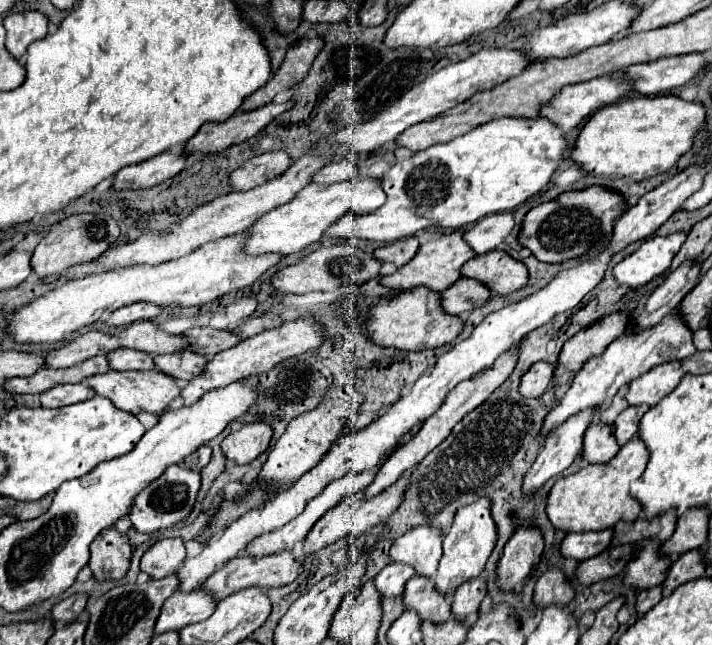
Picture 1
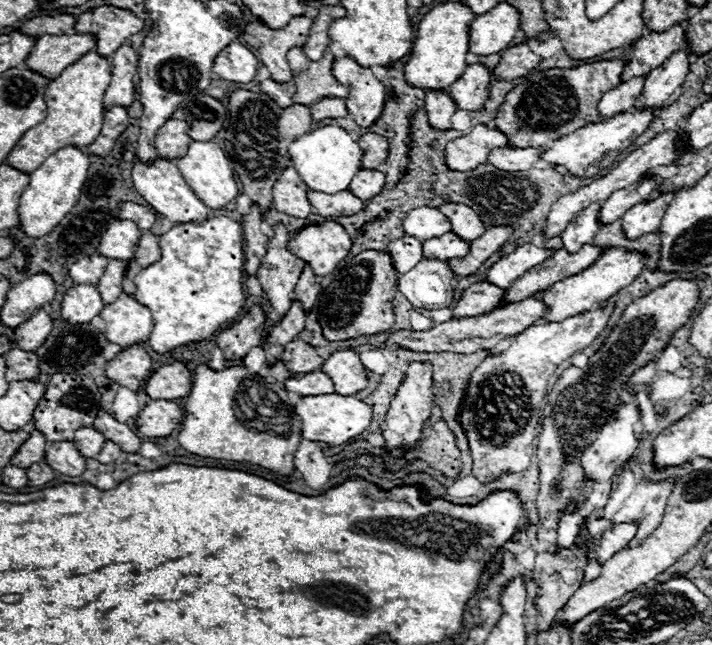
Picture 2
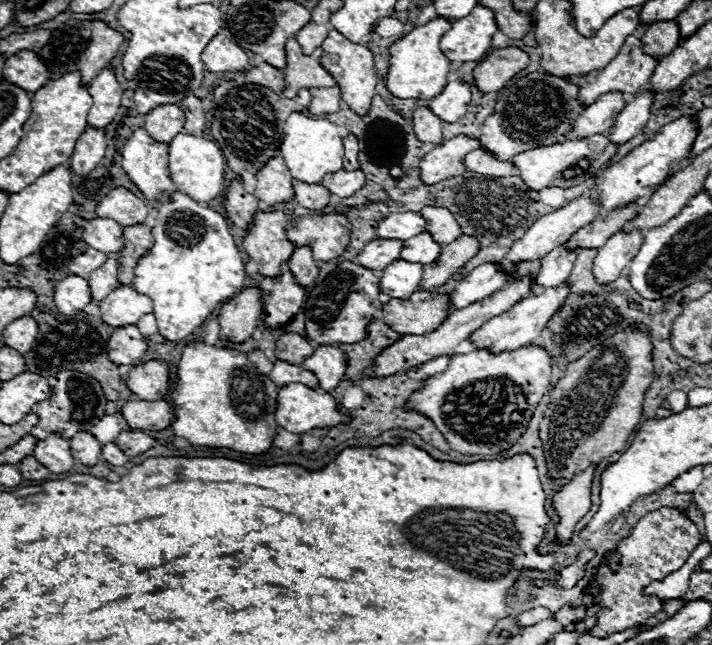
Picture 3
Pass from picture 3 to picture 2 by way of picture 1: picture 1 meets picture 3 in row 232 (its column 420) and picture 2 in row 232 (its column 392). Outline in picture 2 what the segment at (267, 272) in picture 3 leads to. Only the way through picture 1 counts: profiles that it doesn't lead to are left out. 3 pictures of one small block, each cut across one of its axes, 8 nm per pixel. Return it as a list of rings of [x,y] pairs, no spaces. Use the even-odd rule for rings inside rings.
[[[278,222],[274,226],[274,236],[268,242],[264,262],[256,272],[268,302],[280,316],[290,310],[290,304],[294,300],[294,286],[304,268],[304,262],[286,248],[288,238],[290,232],[282,222]]]

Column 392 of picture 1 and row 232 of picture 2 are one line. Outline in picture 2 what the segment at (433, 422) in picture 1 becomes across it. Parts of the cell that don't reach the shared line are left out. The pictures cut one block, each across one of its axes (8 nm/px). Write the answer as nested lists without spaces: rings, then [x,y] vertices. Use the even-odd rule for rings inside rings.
[[[442,204],[440,212],[452,222],[452,232],[460,234],[460,238],[468,238],[468,242],[480,238],[486,230],[480,216],[464,204]]]

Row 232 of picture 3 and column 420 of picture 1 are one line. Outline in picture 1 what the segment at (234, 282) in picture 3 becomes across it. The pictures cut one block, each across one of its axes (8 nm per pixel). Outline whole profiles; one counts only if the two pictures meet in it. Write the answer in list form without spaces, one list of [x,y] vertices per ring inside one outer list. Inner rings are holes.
[[[498,118],[486,122],[474,128],[474,132],[466,132],[444,144],[434,144],[390,166],[380,176],[382,190],[386,192],[386,204],[362,216],[358,216],[356,212],[346,212],[346,216],[340,216],[334,224],[330,224],[330,228],[326,228],[324,236],[344,240],[396,242],[400,238],[414,236],[418,230],[426,228],[466,228],[488,214],[510,212],[526,202],[530,196],[538,194],[550,182],[550,176],[562,162],[564,150],[564,134],[546,118]]]

